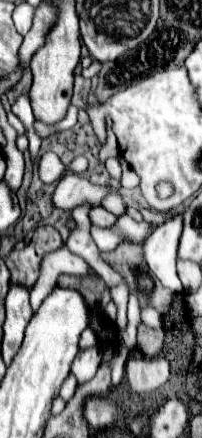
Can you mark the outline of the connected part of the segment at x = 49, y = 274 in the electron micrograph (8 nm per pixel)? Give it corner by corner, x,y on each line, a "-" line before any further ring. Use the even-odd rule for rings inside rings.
65,244
43,256
39,278
31,288
31,306
33,306
33,310
37,310
41,306
43,298
55,288
59,274
65,274
67,270
73,270
73,276
93,274
89,264
85,264
85,260
81,256
69,252
69,248

